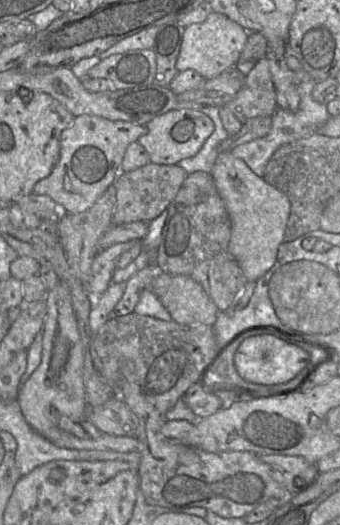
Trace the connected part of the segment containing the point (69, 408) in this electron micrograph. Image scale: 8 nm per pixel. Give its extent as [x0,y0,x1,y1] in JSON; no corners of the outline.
[16,282,88,441]

